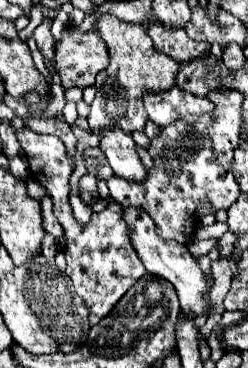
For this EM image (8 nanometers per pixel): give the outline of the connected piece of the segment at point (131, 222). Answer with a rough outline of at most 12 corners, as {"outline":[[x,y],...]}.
{"outline":[[123,206],[147,272],[181,310],[211,314],[209,280],[187,244],[163,240],[145,208]]}

